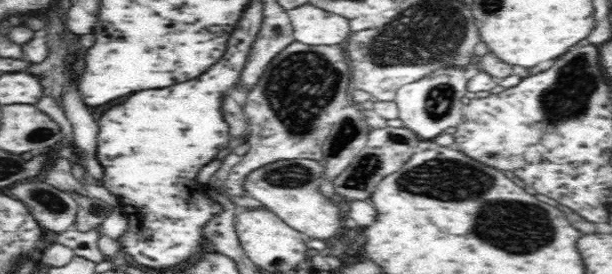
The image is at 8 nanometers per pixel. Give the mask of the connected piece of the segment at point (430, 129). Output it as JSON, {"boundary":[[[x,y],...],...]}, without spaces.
{"boundary":[[[451,67],[449,70],[440,70],[428,75],[427,78],[401,86],[396,91],[395,103],[403,127],[412,131],[421,141],[432,141],[435,137],[455,129],[456,125],[463,120],[462,107],[469,97],[465,78],[468,69],[469,67],[465,67],[465,70],[457,70]]]}

